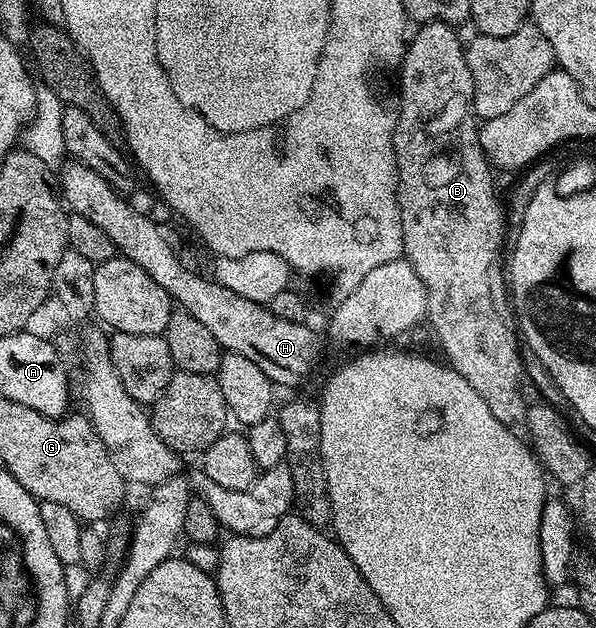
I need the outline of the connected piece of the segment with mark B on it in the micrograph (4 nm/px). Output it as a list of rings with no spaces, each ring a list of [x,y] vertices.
[[[434,20],[428,24],[419,24],[410,37],[409,43],[406,45],[401,67],[399,72],[399,96],[403,101],[399,104],[399,112],[395,116],[395,133],[393,134],[393,146],[395,147],[395,197],[399,203],[399,213],[401,214],[401,226],[403,227],[403,256],[413,266],[413,270],[417,272],[417,278],[421,280],[427,291],[427,314],[426,323],[431,323],[431,328],[435,331],[435,336],[439,339],[439,344],[443,347],[446,363],[454,368],[456,372],[465,378],[465,382],[469,382],[469,386],[473,386],[473,390],[477,390],[477,394],[481,394],[481,398],[485,398],[485,406],[489,406],[489,411],[493,413],[493,418],[497,418],[497,422],[501,422],[505,427],[512,430],[519,430],[526,425],[527,407],[521,400],[521,386],[519,381],[524,379],[523,364],[519,361],[519,348],[515,345],[516,333],[507,329],[507,324],[503,321],[503,316],[499,313],[499,308],[495,305],[495,296],[491,293],[491,263],[495,260],[499,248],[504,247],[505,233],[505,208],[501,203],[499,205],[499,196],[495,193],[495,180],[491,177],[493,173],[492,165],[487,159],[485,150],[479,141],[479,124],[477,117],[471,107],[471,99],[473,98],[473,74],[469,74],[469,62],[465,51],[464,41],[459,41],[459,36],[454,27],[440,20]]]

